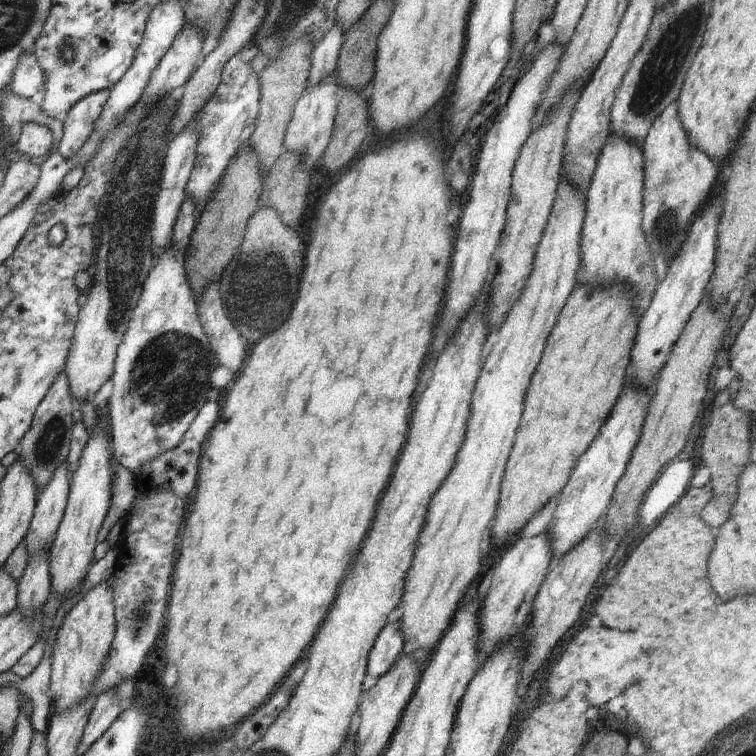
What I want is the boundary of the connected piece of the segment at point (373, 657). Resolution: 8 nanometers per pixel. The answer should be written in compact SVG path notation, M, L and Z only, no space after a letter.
M398 621L386 623L380 634L377 634L374 646L369 652L366 674L377 679L384 676L399 660L404 652L404 645L404 636Z

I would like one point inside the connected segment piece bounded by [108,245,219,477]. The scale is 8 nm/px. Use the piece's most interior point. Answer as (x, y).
(162, 369)

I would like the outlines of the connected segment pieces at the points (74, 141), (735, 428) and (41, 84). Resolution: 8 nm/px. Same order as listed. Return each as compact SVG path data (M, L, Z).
M110 89L95 92L76 102L68 111L66 121L63 122L63 136L58 144L61 158L70 160L74 154L80 152L80 147L84 146L102 114L108 96Z
M734 377L731 382L720 390L711 399L714 408L711 408L710 420L706 424L702 440L702 462L711 470L709 485L713 487L712 500L700 512L700 516L708 526L720 528L731 515L732 508L738 500L738 480L744 472L744 468L750 463L750 423L752 416L746 414L747 409L739 409L734 406L739 389L739 379Z
M24 52L18 58L18 64L12 74L12 82L8 89L14 91L16 96L32 98L45 87L45 78L42 69L36 62L33 52Z

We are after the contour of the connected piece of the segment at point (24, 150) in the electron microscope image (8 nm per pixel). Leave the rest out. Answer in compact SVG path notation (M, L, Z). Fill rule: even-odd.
M34 122L22 123L21 135L15 146L18 155L40 158L52 150L54 136L46 125Z

